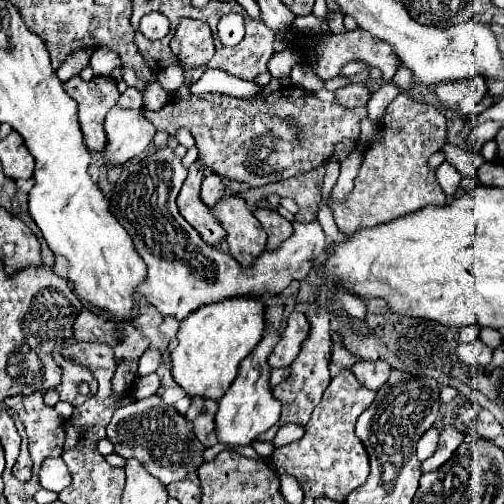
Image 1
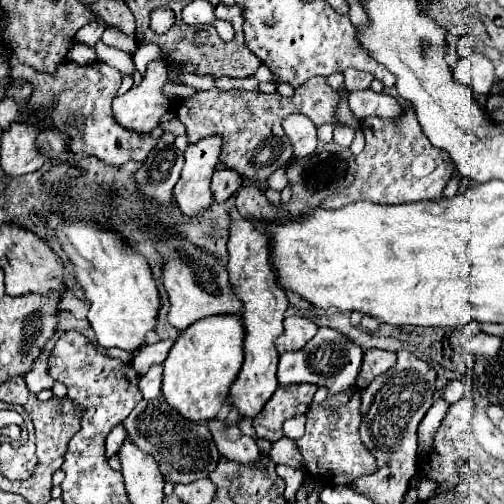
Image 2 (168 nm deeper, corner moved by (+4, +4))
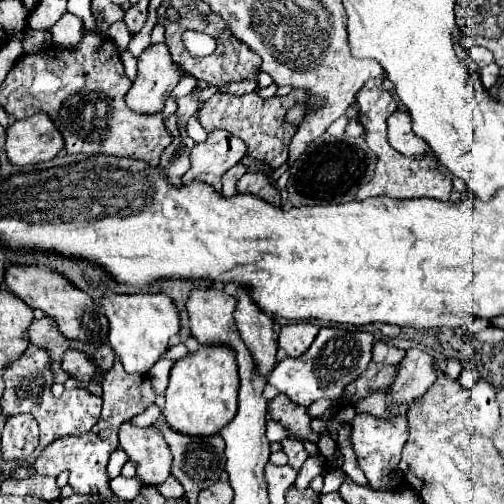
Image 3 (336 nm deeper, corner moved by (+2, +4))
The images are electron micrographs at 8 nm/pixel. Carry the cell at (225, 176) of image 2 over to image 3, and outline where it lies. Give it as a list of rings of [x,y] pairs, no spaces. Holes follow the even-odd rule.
[[[238,163],[238,165],[234,165],[232,169],[228,169],[224,173],[224,177],[222,177],[222,195],[224,197],[234,197],[236,195],[236,183],[244,173],[246,173],[244,163]]]

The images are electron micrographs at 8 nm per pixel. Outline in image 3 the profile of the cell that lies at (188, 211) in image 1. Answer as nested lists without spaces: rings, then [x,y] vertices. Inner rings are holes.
[[[212,131],[208,133],[206,141],[194,145],[190,153],[192,167],[184,173],[180,181],[184,185],[190,185],[192,181],[202,181],[220,191],[220,177],[232,165],[236,165],[244,157],[244,153],[246,145],[238,137],[226,131]]]

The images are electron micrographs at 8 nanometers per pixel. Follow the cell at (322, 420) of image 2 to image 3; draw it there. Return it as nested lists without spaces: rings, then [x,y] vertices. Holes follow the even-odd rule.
[[[368,413],[354,415],[348,443],[352,445],[352,449],[356,453],[356,461],[358,461],[360,469],[364,471],[366,479],[370,481],[372,489],[384,489],[390,485],[390,481],[394,479],[394,475],[398,471],[400,453],[402,453],[406,439],[408,439],[408,423],[404,417],[396,417],[394,421],[380,421]]]

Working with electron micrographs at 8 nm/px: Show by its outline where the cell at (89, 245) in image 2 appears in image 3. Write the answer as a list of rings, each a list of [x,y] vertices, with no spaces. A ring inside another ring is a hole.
[[[104,291],[102,307],[108,319],[108,343],[128,373],[148,373],[168,349],[168,339],[178,333],[178,311],[166,293],[118,295]]]

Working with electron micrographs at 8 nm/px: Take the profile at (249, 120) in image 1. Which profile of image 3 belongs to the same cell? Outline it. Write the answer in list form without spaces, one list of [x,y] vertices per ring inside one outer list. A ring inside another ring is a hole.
[[[292,89],[290,95],[286,95],[286,97],[274,95],[270,99],[260,99],[256,93],[248,93],[242,97],[216,93],[206,103],[202,103],[196,117],[198,117],[198,123],[206,129],[206,133],[210,133],[214,129],[224,129],[224,131],[240,137],[246,143],[248,157],[252,157],[254,161],[266,163],[270,169],[278,169],[280,165],[286,163],[288,141],[300,125],[300,123],[288,123],[288,119],[286,119],[286,113],[294,105],[302,105],[306,115],[310,115],[314,109],[318,109],[318,107],[314,107],[314,99],[310,97],[310,93],[306,93],[304,89]]]

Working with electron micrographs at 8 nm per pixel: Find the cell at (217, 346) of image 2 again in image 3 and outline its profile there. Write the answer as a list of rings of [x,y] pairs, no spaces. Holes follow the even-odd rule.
[[[210,345],[210,349],[200,347],[194,353],[188,353],[186,357],[178,359],[170,371],[170,383],[166,389],[166,407],[164,417],[172,429],[186,435],[214,435],[218,433],[226,423],[232,421],[236,415],[236,393],[238,393],[238,365],[236,365],[236,353],[234,349],[226,349],[226,345]]]

